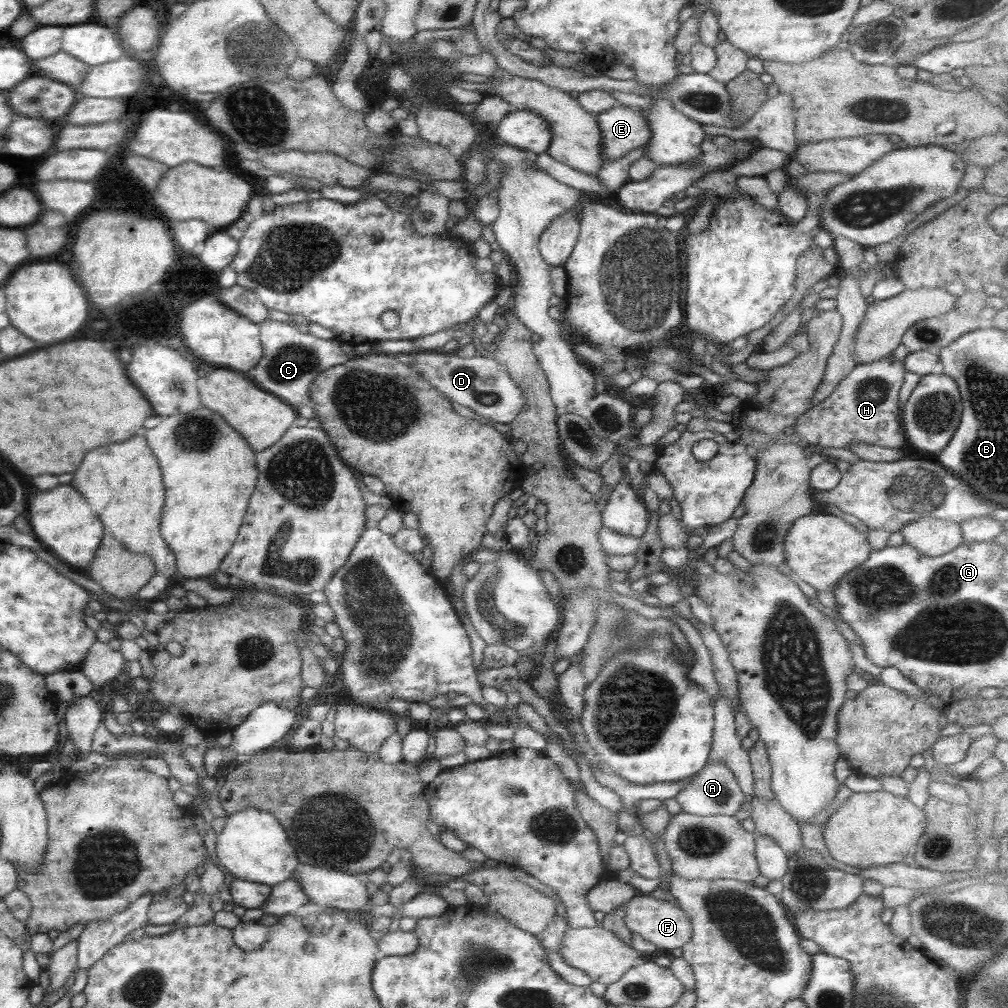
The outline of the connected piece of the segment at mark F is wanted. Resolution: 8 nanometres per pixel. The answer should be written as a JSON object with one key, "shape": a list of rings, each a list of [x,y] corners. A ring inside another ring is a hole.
{"shape":[[[637,893],[624,904],[624,912],[623,924],[631,932],[631,935],[639,936],[641,941],[653,944],[653,947],[657,949],[671,951],[681,948],[685,942],[689,942],[689,937],[691,937],[689,918],[679,907],[675,907],[667,901],[651,897],[648,894]]]}

